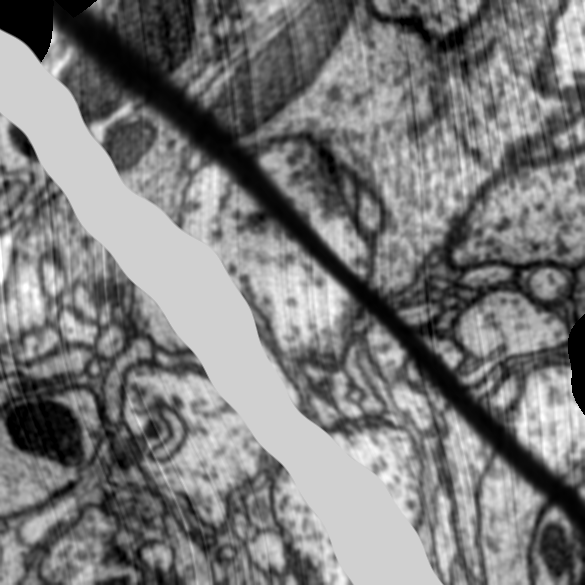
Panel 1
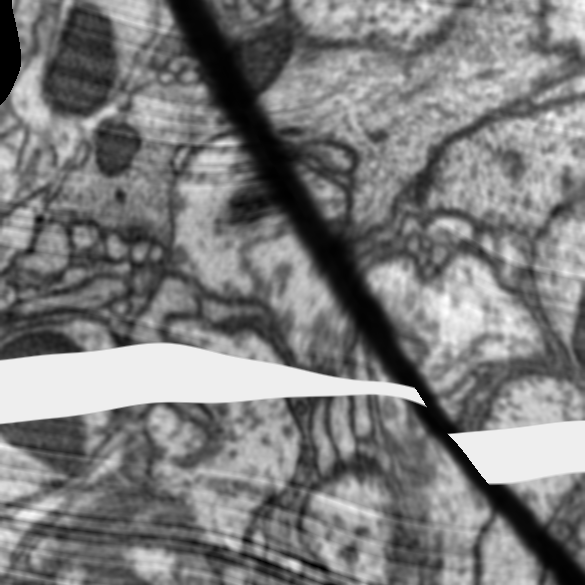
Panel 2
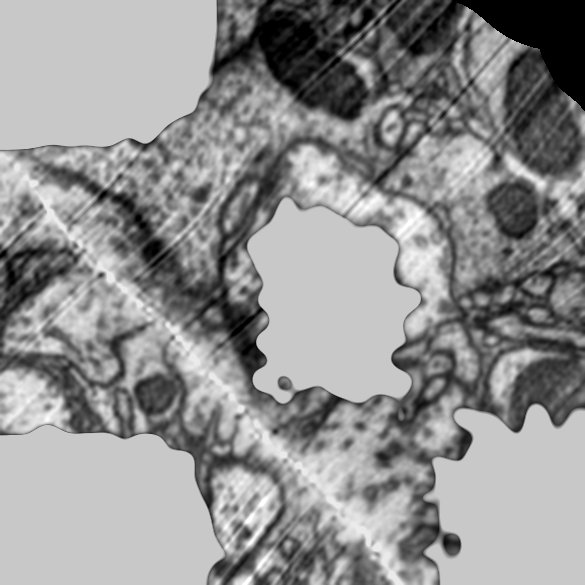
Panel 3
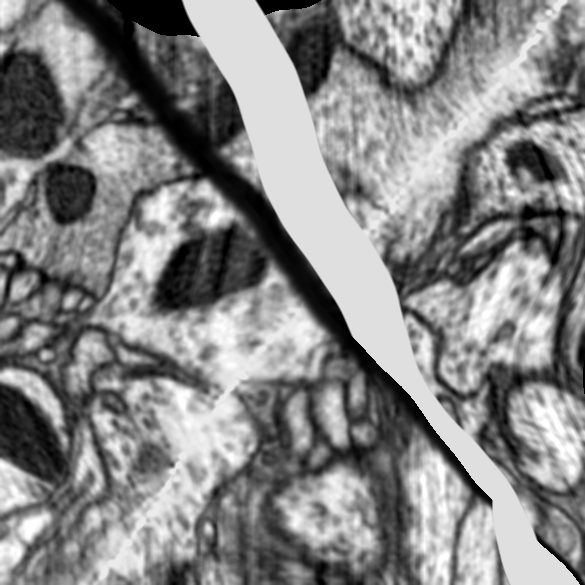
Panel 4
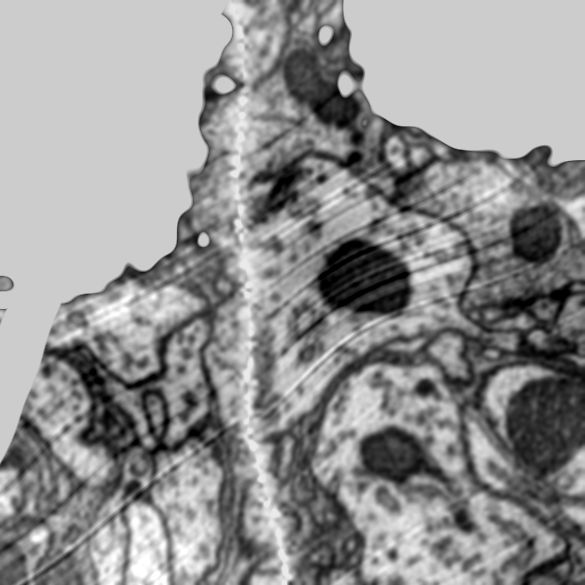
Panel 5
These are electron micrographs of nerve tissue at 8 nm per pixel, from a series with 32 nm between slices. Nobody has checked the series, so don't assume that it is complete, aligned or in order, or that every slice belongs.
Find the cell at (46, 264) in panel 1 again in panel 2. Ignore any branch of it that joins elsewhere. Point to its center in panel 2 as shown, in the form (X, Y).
(83, 237)

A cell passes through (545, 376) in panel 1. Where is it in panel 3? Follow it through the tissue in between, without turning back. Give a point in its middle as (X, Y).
(26, 404)

